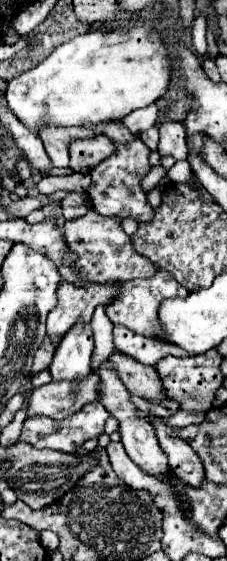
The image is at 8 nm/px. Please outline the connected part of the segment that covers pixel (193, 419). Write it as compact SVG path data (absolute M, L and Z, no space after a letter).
M178 410L172 416L166 419L166 423L170 423L170 425L175 425L179 428L183 428L189 425L199 425L205 419L205 413L194 413L188 414L183 410Z

